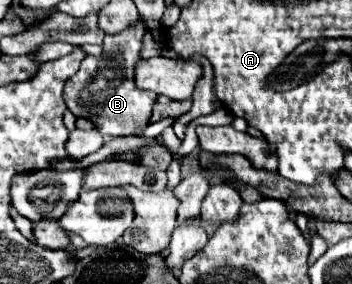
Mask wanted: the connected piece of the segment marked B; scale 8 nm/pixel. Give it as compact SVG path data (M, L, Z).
M143 16L139 22L115 36L105 36L105 54L85 56L77 74L67 80L63 100L67 110L77 118L89 118L105 136L137 136L151 118L157 94L135 86L135 66L141 60L141 40L147 32Z

